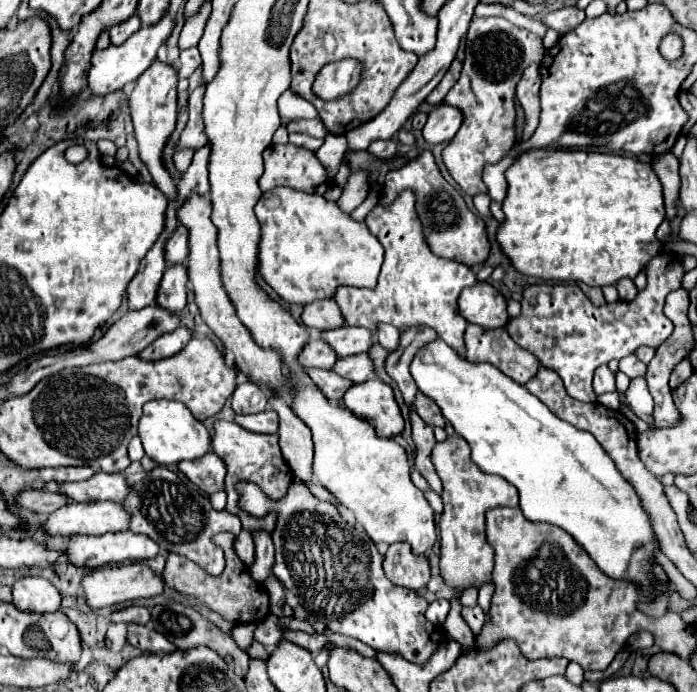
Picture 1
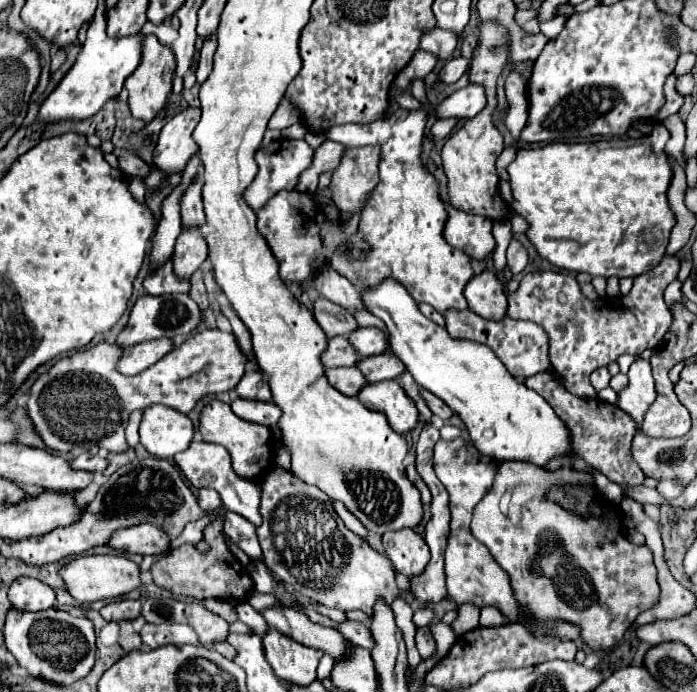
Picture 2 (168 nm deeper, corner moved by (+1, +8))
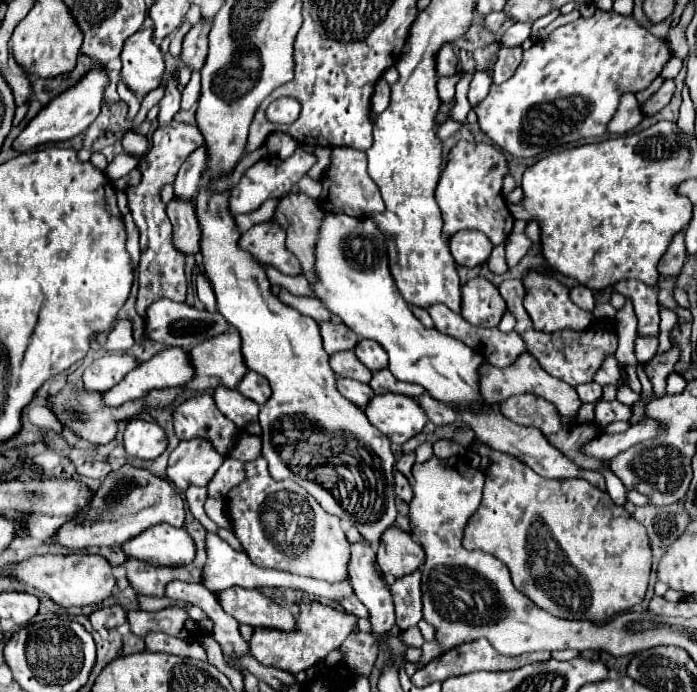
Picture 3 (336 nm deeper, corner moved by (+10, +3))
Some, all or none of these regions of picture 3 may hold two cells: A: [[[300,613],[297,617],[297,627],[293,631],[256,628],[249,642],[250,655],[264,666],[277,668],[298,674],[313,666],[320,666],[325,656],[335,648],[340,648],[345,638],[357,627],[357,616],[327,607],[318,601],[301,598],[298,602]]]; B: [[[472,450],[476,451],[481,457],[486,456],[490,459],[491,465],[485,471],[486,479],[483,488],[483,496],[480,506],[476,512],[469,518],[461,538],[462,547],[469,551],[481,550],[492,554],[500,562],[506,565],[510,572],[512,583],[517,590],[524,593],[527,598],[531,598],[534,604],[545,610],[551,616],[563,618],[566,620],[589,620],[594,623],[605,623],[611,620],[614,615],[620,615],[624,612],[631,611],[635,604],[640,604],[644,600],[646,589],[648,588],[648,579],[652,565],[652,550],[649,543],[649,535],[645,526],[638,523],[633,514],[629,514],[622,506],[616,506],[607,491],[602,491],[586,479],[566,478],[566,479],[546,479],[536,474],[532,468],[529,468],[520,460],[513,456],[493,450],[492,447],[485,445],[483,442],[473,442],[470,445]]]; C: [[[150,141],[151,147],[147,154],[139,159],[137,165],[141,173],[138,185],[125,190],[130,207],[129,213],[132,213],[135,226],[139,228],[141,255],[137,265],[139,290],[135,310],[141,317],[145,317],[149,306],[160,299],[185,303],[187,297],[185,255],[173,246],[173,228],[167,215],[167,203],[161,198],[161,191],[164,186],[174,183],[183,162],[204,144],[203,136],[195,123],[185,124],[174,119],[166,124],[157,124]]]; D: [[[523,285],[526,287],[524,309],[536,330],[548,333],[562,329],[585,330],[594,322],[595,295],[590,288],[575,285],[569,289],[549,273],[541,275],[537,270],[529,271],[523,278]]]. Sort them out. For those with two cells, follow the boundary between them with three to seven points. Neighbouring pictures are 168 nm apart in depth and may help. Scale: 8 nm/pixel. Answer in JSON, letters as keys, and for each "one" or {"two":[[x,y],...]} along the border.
{"A":"one","B":"one","C":"one","D":{"two":[[569,289],[569,297],[581,308],[591,313]]}}

